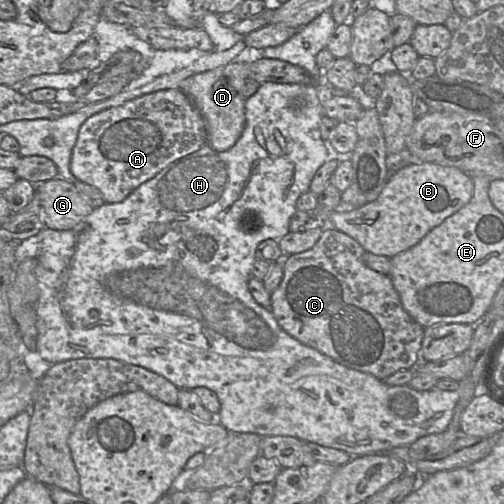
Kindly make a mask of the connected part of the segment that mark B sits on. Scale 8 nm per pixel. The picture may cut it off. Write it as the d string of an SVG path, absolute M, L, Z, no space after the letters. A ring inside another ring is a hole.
M408 159L392 172L376 200L350 211L335 210L327 222L356 240L366 252L392 258L419 243L473 196L472 177L455 167Z

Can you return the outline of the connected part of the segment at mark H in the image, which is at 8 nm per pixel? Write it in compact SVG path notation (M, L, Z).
M330 10L324 11L319 16L317 16L313 21L308 23L307 25L301 27L291 38L287 41L282 43L281 45L275 47L267 47L263 49L263 58L270 58L270 59L279 59L286 62L289 62L293 65L302 67L305 69L310 76L314 79L314 83L310 85L304 84L290 84L290 83L276 83L276 82L264 82L260 84L259 89L254 93L252 96L246 99L245 101L245 127L244 130L238 139L238 141L226 151L216 151L214 150L208 143L203 145L197 151L188 154L171 164L167 167L162 169L158 174L156 174L150 180L142 183L138 186L132 193L130 193L123 201L118 203L105 203L104 205L94 208L92 212L86 216L79 224L77 224L74 228L70 230L54 230L49 228L43 228L38 234L38 245L37 245L37 268L36 268L36 279L38 282L38 286L40 289L40 298L38 300L37 305L35 306L35 311L37 315L37 328L38 328L38 339L37 339L37 351L38 353L47 361L51 362L52 364L56 364L59 362L72 360L72 359L82 359L82 358L110 358L116 359L128 364L133 364L137 366L144 367L148 370L151 370L166 379L172 382L175 386L179 389L189 389L193 390L197 387L206 387L217 395L220 401L220 411L216 415L216 420L225 427L228 432L235 432L235 433L255 433L262 437L265 436L291 436L296 437L300 440L305 442L313 442L319 444L321 446L331 447L335 449L340 449L351 455L354 456L363 456L367 454L377 454L377 453L388 453L391 449L400 447L400 446L410 446L420 437L429 435L429 434L437 434L444 432L448 429L450 422L452 421L455 407L459 401L459 392L458 391L448 391L448 390L440 390L438 388L433 388L426 391L417 391L411 388L409 385L401 385L401 386L391 386L386 384L384 381L376 378L375 376L361 372L355 369L348 368L343 366L337 362L335 362L330 357L322 354L321 352L317 351L314 348L306 346L299 342L297 339L290 336L286 333L277 323L275 317L271 309L264 308L263 306L259 305L255 299L253 298L252 294L248 289L248 280L252 276L252 268L254 262L256 260L255 253L257 246L260 242L266 239L274 239L280 240L283 236L288 234L289 231L289 223L290 219L293 214L296 212L296 202L297 199L304 194L305 192L309 191L310 183L316 173L316 171L329 159L331 156L332 150L330 149L328 142L323 141L320 134L320 123L322 120L323 114L323 107L322 107L322 98L323 97L332 97L337 94L338 90L330 86L326 83L323 79L323 71L318 67L316 62L317 54L327 47L327 43L329 37L333 33L337 26L337 23L334 21L333 16Z

